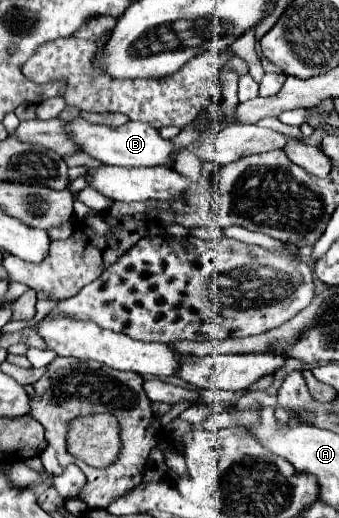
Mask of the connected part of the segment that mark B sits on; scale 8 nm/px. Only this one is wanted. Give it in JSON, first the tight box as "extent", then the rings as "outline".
{"extent":[66,118,174,166],"outline":[[[76,118],[72,122],[66,122],[66,128],[72,136],[72,140],[82,146],[82,150],[94,158],[98,158],[104,164],[112,164],[112,166],[174,166],[172,162],[172,152],[174,152],[174,144],[170,140],[164,140],[156,128],[152,128],[150,124],[142,124],[142,122],[128,122],[124,126],[118,128],[110,128],[110,126],[94,126],[88,124],[82,118]]]}

